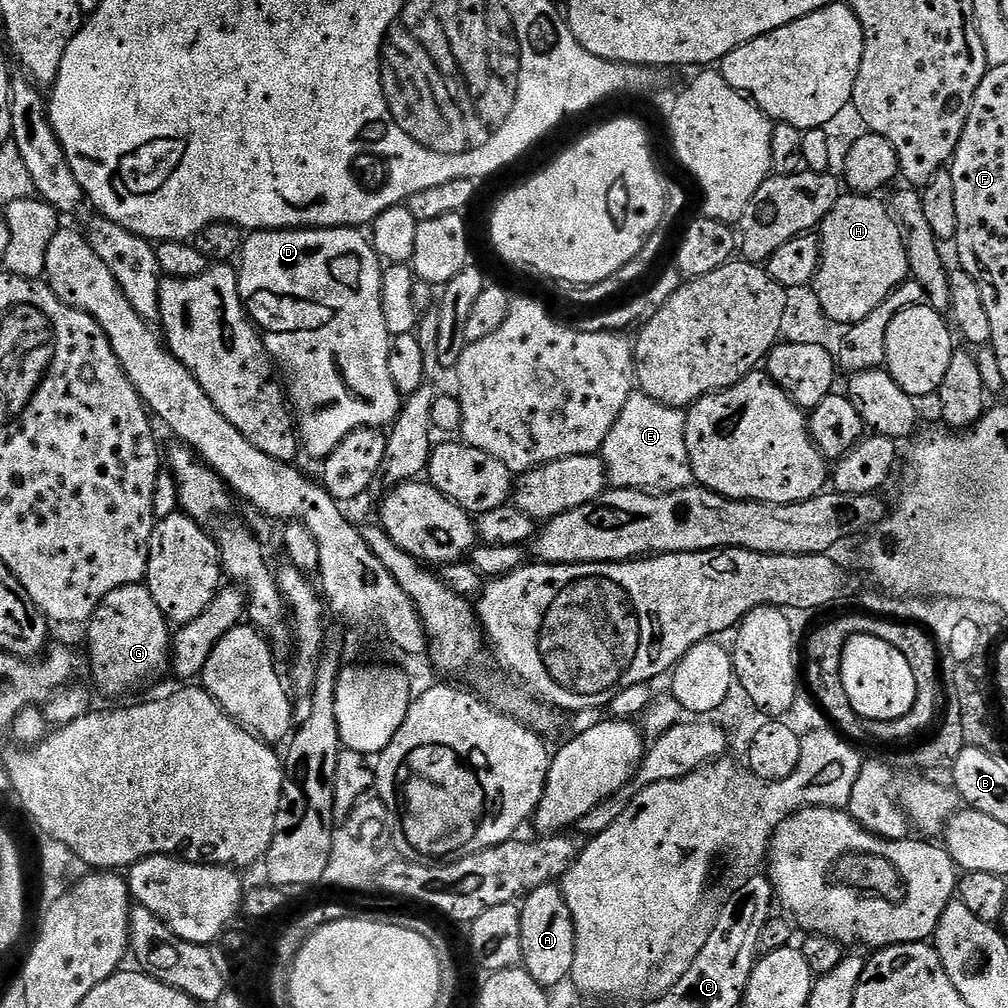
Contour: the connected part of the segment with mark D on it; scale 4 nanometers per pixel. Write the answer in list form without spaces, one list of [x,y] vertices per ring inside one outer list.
[[[279,228],[269,232],[253,231],[243,241],[243,247],[238,253],[238,275],[236,285],[240,291],[240,298],[244,302],[244,310],[249,320],[258,329],[261,340],[264,341],[264,349],[274,361],[283,383],[286,385],[286,396],[290,401],[291,411],[294,413],[294,424],[298,429],[298,440],[302,445],[302,452],[316,462],[323,461],[325,456],[339,446],[342,438],[359,428],[383,429],[391,425],[394,420],[394,408],[392,412],[392,396],[394,389],[390,370],[387,366],[380,368],[372,364],[372,348],[387,345],[390,337],[386,330],[386,318],[382,318],[382,261],[372,248],[371,239],[363,236],[363,231],[354,228]]]

